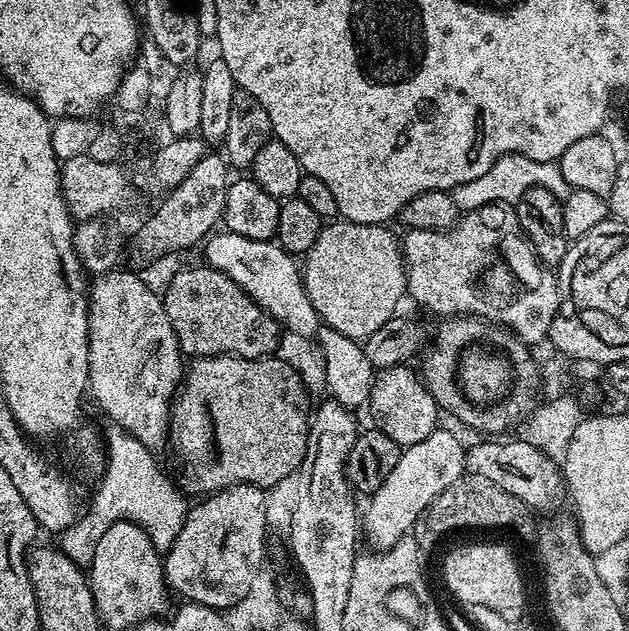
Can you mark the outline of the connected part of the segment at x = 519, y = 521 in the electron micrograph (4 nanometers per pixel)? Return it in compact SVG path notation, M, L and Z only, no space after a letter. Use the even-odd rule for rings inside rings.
M465 472L456 482L450 483L430 503L421 517L421 534L416 537L420 551L427 552L445 533L461 528L513 528L525 542L536 543L540 529L531 509L516 495L494 485L489 478Z

